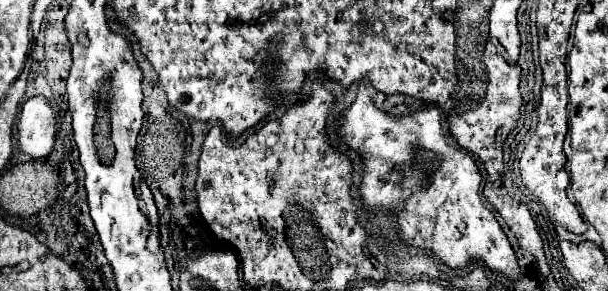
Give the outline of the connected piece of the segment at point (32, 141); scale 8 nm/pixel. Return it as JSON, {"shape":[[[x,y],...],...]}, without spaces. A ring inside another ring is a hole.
{"shape":[[[38,95],[38,105],[20,109],[18,117],[18,147],[34,159],[46,157],[52,151],[56,135],[56,115],[46,97]]]}

